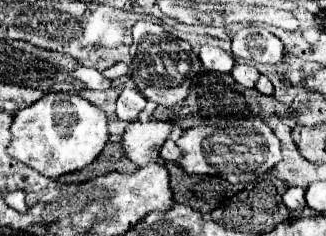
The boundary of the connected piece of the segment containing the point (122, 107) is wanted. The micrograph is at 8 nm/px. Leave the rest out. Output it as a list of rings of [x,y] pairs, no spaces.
[[[123,88],[117,98],[117,116],[121,120],[137,120],[137,114],[145,108],[147,100],[135,88]]]

